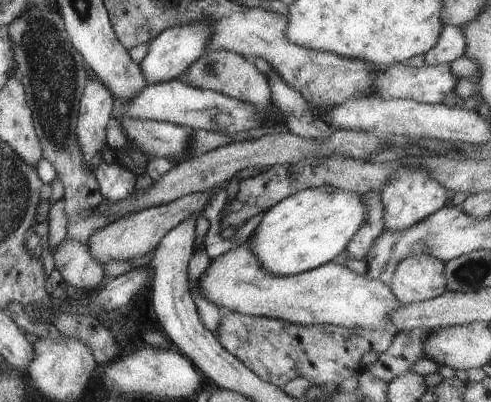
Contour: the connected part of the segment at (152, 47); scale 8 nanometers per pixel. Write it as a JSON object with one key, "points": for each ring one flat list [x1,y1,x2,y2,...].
{"points":[[193,22,184,26,174,26,159,33,149,41,148,52,142,62,139,63,141,72,149,85,178,79,185,69,192,65,204,52,208,51,207,41,211,38,211,22]]}

